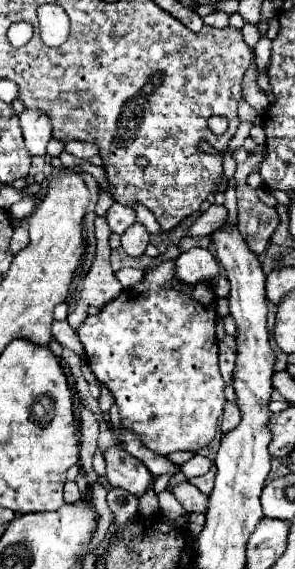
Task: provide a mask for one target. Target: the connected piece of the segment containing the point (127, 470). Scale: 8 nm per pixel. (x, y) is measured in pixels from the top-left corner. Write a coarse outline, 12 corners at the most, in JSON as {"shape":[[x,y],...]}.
{"shape":[[111,447],[107,479],[135,497],[151,489],[153,475],[125,449]]}

